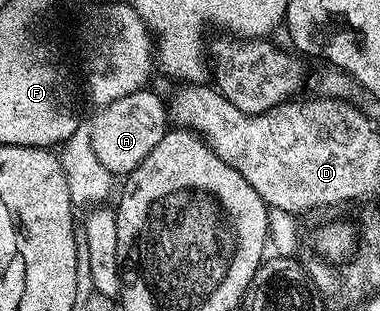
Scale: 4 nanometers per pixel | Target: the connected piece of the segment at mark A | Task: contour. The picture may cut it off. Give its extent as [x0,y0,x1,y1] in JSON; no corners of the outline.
[89,89,169,177]

